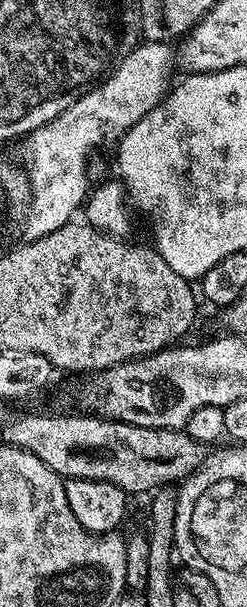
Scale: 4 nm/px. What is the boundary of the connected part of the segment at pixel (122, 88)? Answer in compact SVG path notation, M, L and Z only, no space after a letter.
M164 41L140 43L126 54L126 58L107 75L106 80L98 82L83 97L76 99L76 103L56 115L56 119L26 134L26 150L21 160L32 194L30 210L20 230L26 241L40 239L75 220L77 213L74 212L83 208L91 188L86 178L90 149L100 148L105 141L117 142L170 92L170 76L174 69L176 73L176 53L170 48Z

